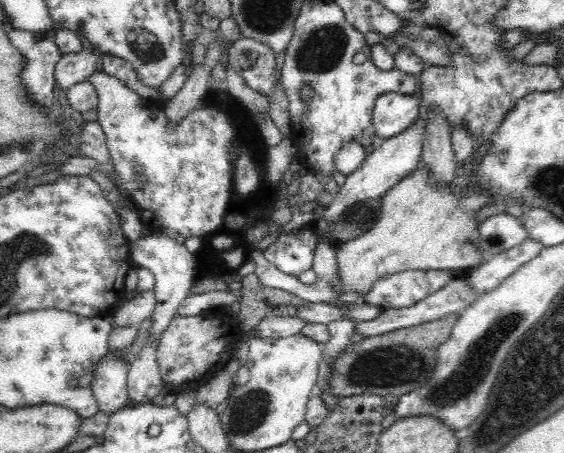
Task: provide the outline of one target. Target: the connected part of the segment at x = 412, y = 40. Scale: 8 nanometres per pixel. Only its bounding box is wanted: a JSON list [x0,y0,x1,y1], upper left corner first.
[379,18,450,66]

